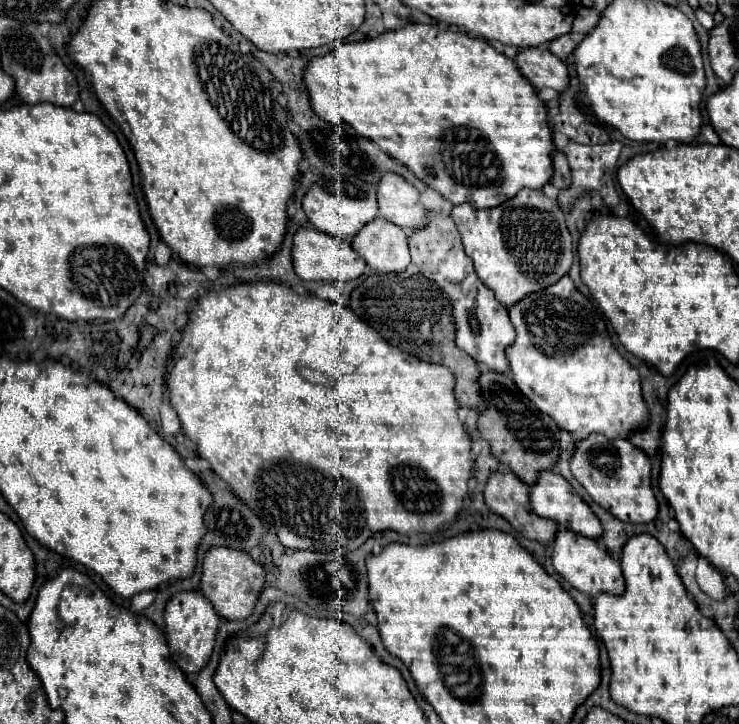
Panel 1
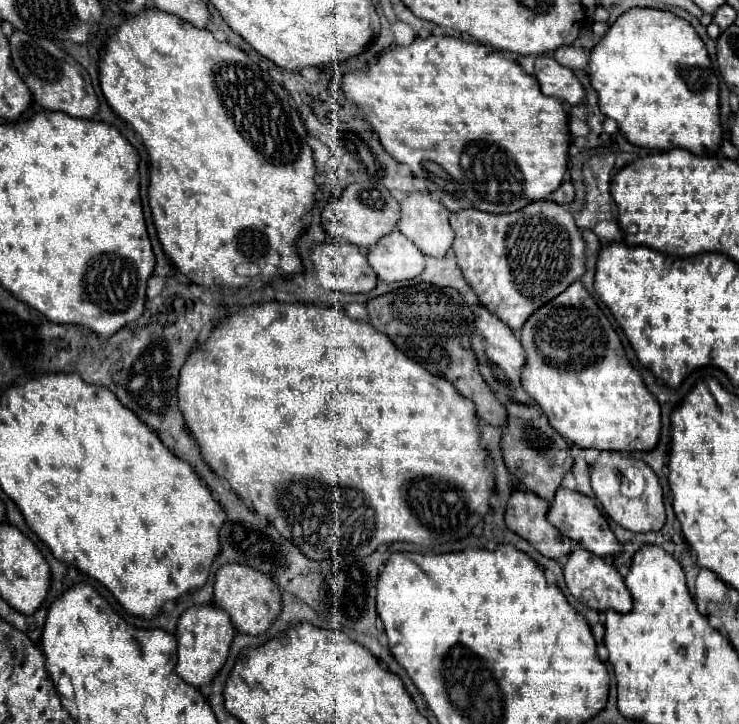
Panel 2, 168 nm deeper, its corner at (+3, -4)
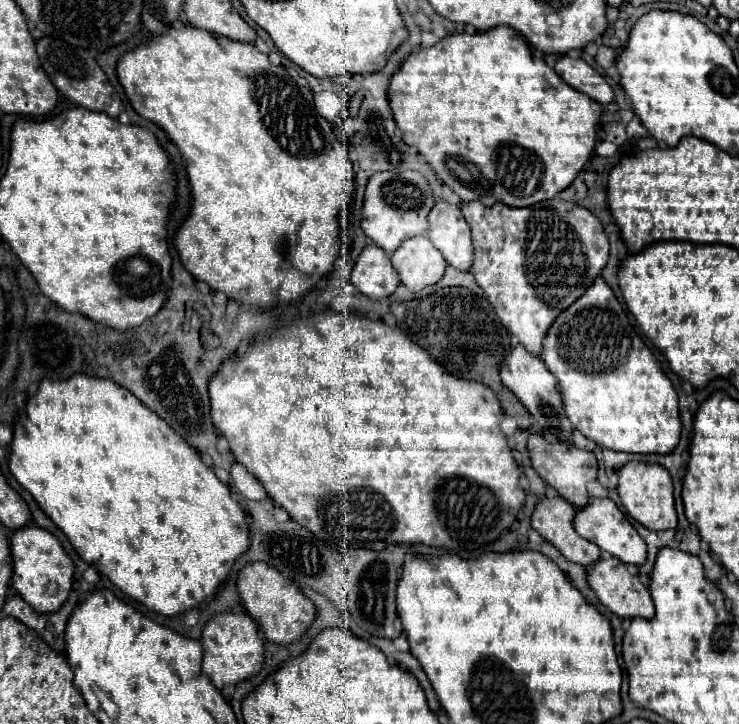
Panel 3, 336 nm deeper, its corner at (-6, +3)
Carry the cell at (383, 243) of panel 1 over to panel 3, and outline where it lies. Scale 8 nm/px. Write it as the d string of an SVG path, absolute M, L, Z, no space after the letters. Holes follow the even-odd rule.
M412 236L392 252L392 266L398 272L400 282L418 292L442 278L446 260L428 236Z

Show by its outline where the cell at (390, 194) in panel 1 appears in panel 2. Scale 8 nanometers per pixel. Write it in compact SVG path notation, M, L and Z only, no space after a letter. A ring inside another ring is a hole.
M409 193L405 201L401 201L403 219L399 221L399 231L413 241L425 255L429 257L445 257L453 245L453 229L449 225L449 211L427 193Z

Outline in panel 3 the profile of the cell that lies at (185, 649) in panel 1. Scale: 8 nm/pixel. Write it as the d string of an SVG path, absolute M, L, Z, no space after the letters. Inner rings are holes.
M220 612L212 616L202 630L202 672L212 680L216 688L236 684L262 668L262 636L256 622L248 614Z

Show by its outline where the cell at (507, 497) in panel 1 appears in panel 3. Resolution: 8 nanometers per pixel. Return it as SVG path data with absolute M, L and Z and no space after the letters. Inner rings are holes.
M560 496L538 498L530 524L542 538L546 538L554 548L558 548L568 560L590 566L592 560L600 556L600 548L582 536L576 534L572 528L576 508Z

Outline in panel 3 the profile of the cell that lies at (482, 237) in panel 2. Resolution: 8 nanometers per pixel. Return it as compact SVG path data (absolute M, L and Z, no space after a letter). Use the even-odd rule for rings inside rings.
M560 198L530 208L468 202L462 204L462 214L472 230L472 274L478 286L516 340L540 356L542 338L554 318L584 294L608 262L608 238L600 220L584 206Z

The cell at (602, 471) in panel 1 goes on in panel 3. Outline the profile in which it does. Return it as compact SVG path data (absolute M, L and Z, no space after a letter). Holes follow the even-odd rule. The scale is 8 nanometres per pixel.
M628 462L618 468L618 496L626 512L650 530L668 530L676 528L678 518L674 510L674 496L672 496L672 478L668 470L660 464L650 462Z

